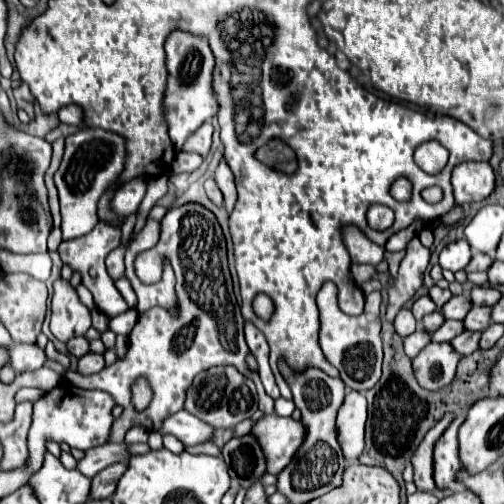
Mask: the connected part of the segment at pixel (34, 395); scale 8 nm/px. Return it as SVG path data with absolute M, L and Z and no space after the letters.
M28 387L28 389L20 389L20 391L16 393L16 401L18 401L18 403L20 403L20 401L30 401L30 403L34 403L34 401L38 401L38 397L42 397L42 395L44 395L42 389Z

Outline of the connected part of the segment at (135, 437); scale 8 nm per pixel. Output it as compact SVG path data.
M132 427L128 433L126 433L126 443L146 443L148 441L148 431L142 429L142 427Z

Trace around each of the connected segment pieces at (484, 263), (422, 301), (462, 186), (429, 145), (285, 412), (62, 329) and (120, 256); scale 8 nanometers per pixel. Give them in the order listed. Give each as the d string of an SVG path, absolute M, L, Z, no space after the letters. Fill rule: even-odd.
M474 253L472 261L468 263L468 267L464 269L466 273L472 273L472 271L486 271L490 265L492 265L492 257L490 255L484 255L484 253Z
M428 295L418 297L418 299L414 301L414 305L412 305L412 313L414 313L416 321L420 321L424 315L434 313L434 311L436 311L436 305L434 305L434 301L432 301Z
M460 163L452 171L452 187L458 205L482 201L494 191L494 171L490 163Z
M426 141L418 145L414 161L425 172L440 172L447 164L449 152L438 145L438 141Z
M282 397L275 401L274 411L278 416L290 417L296 406L292 400L286 400Z
M58 279L54 283L52 295L52 317L50 317L50 331L66 343L72 337L86 335L90 329L90 311L80 303L74 287Z
M120 245L118 249L114 249L108 257L106 257L106 269L108 269L108 275L116 281L124 275L124 251L126 251L128 245Z

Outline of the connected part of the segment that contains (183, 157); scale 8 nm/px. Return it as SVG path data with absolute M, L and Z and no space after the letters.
M180 151L176 155L176 163L180 163L180 169L184 171L194 171L196 167L200 167L202 163L202 157L198 153L186 153L186 151Z

